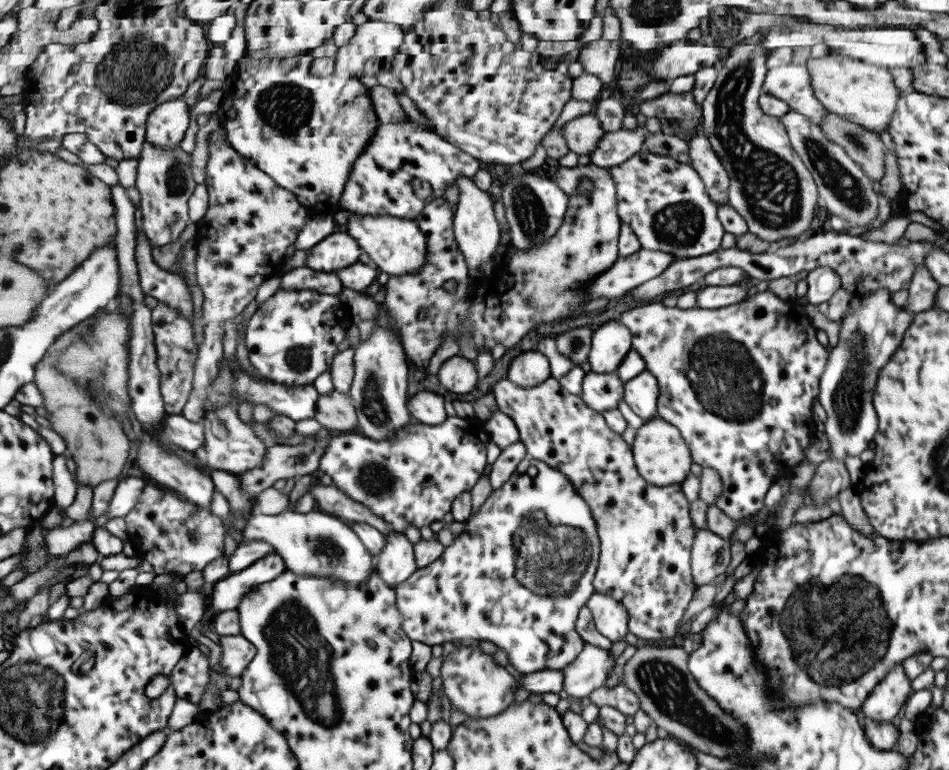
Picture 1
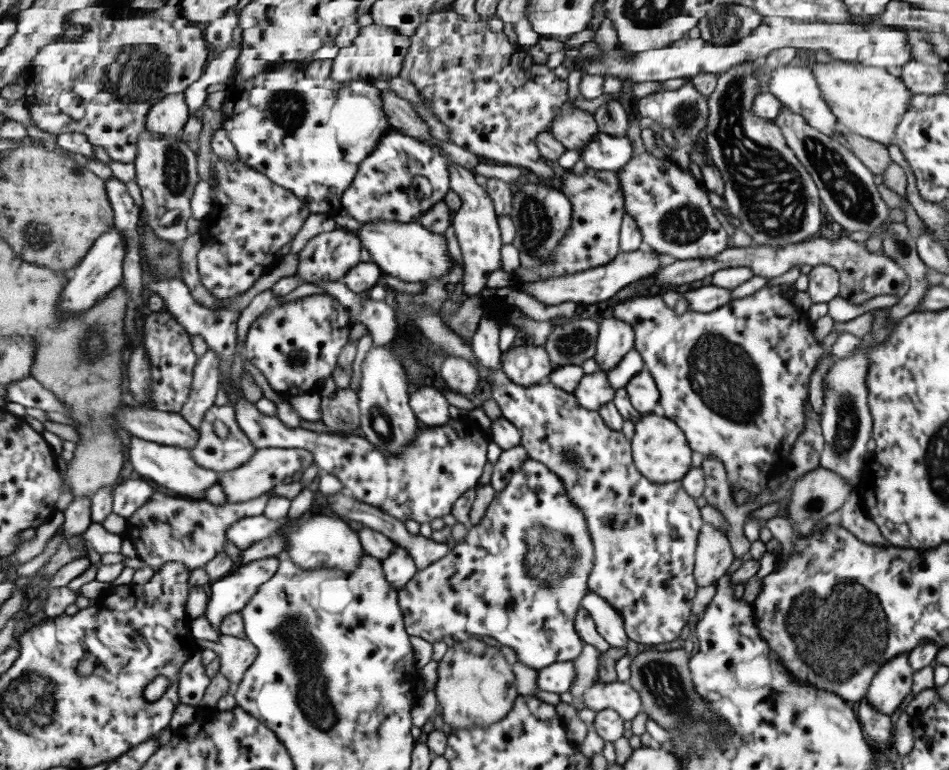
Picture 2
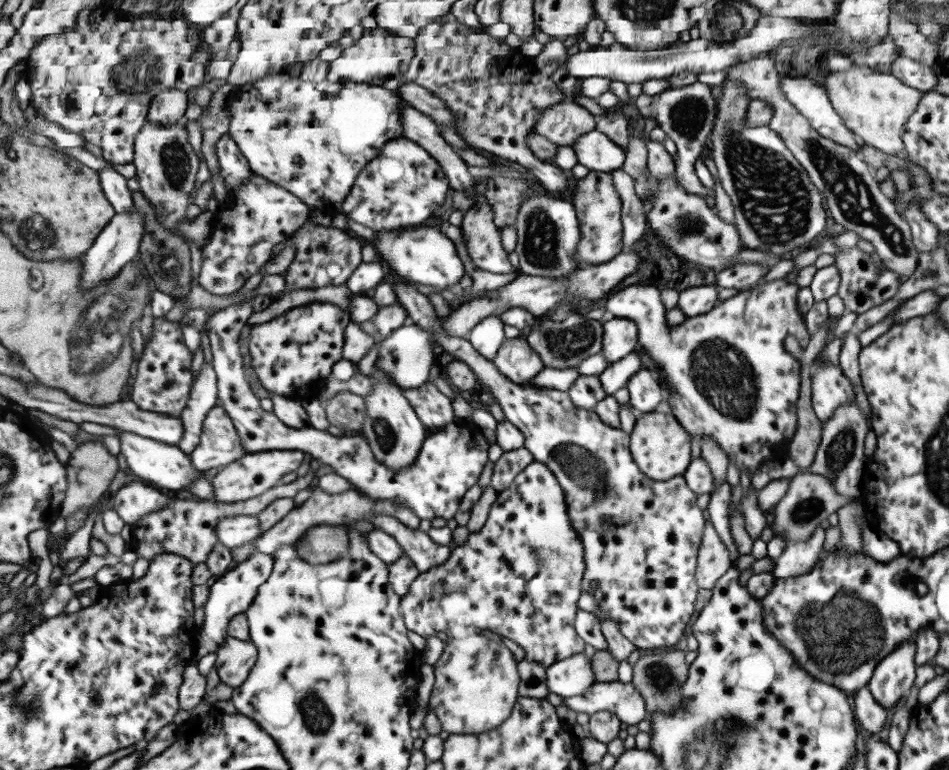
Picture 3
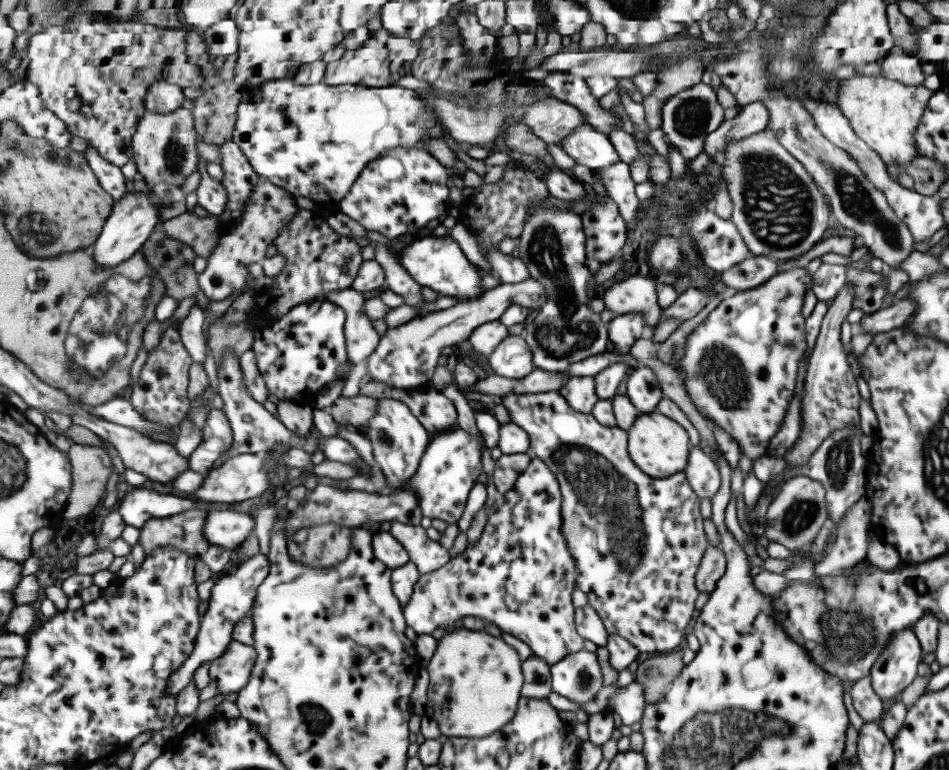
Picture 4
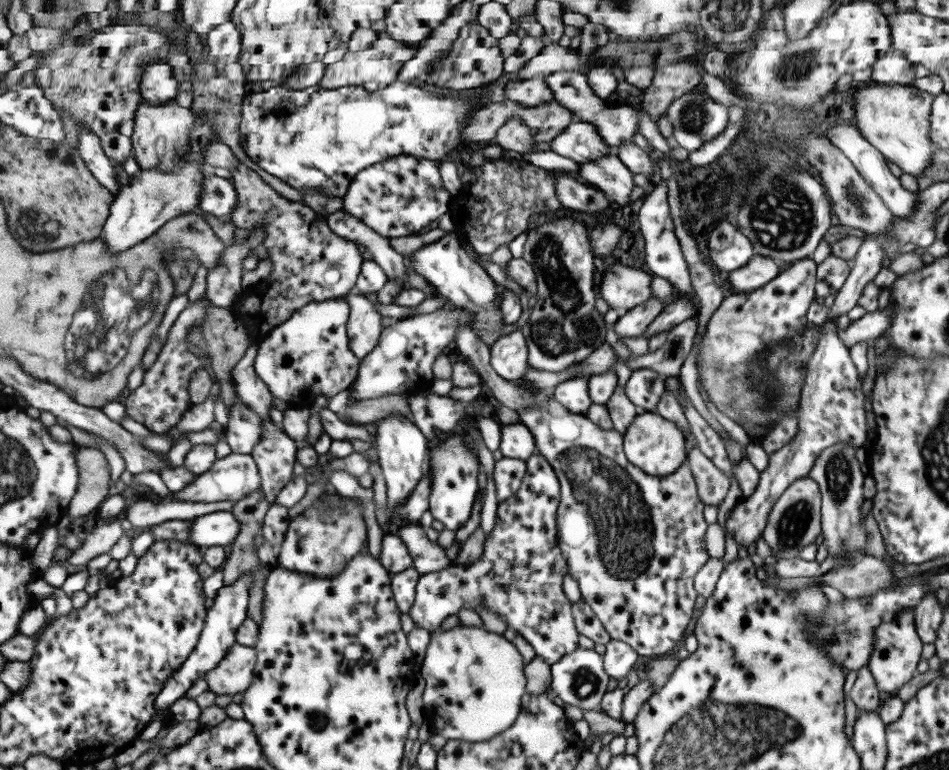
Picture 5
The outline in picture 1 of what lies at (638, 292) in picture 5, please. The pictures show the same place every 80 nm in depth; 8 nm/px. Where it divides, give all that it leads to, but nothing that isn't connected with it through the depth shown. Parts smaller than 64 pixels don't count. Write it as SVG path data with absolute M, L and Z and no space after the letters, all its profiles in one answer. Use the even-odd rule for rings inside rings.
M765 290L751 296L748 295L741 302L720 309L697 306L686 309L680 309L677 306L667 307L663 306L659 299L656 299L645 302L642 306L623 311L619 320L631 335L631 349L642 356L644 367L656 378L658 386L657 416L675 426L679 431L693 463L697 463L702 468L711 468L719 475L721 494L716 498L714 506L725 517L731 519L736 527L752 527L749 523L751 515L755 515L764 506L763 496L765 496L767 489L771 483L780 477L791 476L794 466L803 459L803 451L807 447L808 436L811 436L815 431L815 425L811 418L811 406L816 400L819 377L827 362L828 351L816 339L817 330L810 323L810 318L803 309L797 308L793 302L784 301L770 290Z

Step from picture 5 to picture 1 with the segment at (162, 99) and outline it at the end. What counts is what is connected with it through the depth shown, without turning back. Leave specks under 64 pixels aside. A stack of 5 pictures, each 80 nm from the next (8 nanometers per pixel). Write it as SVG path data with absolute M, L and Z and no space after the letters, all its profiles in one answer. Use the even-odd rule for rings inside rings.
M185 98L157 106L148 120L146 140L159 148L177 148L191 126L189 112Z

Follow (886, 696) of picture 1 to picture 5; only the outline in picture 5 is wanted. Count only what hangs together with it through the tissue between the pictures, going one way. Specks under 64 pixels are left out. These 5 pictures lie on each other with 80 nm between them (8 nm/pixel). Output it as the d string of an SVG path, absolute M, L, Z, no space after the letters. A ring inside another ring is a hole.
M904 606L895 618L882 622L874 628L874 647L865 666L870 670L875 686L883 696L894 695L905 682L914 676L915 666L919 662L922 642L917 636L913 624L913 609Z

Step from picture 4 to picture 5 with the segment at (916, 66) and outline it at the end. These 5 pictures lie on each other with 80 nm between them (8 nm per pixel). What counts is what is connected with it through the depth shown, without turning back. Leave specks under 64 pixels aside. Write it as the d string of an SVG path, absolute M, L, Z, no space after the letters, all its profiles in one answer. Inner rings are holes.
M890 49L872 64L870 78L882 83L911 85L916 79L911 66L912 64L899 51Z

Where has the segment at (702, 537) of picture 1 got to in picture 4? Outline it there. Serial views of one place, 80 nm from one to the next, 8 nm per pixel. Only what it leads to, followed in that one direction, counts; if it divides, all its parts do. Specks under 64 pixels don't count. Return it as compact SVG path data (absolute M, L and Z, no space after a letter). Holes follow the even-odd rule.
M707 544L694 575L694 586L698 592L711 593L717 580L723 575L726 558L720 547Z

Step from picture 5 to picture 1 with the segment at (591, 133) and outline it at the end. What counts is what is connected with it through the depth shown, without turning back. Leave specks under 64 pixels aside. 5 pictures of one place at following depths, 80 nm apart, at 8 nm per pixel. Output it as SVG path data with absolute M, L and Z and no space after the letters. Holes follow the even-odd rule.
M643 125L634 129L619 129L606 132L599 139L596 148L589 154L589 163L607 169L625 162L632 154L643 148L643 140L648 131Z

